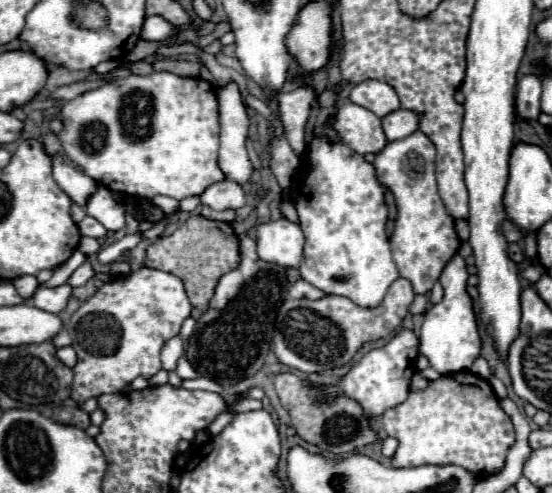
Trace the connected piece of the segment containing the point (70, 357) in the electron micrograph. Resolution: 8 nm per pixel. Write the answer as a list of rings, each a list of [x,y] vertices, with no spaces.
[[[63,346],[63,348],[59,348],[59,350],[57,350],[57,356],[59,356],[59,360],[61,360],[65,366],[69,366],[69,368],[73,368],[75,362],[77,362],[75,350],[73,350],[71,346]]]

